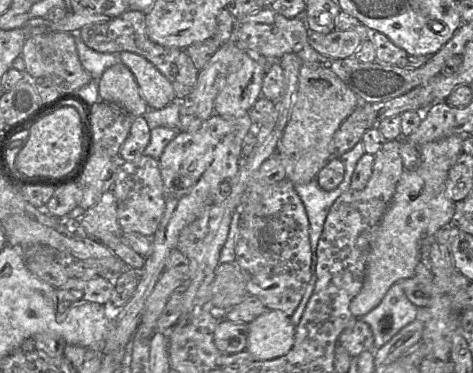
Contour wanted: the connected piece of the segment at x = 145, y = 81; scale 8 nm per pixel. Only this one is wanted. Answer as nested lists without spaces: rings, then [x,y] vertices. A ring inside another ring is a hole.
[[[123,51],[118,55],[132,71],[149,108],[161,109],[176,100],[173,85],[153,63],[133,52]]]

